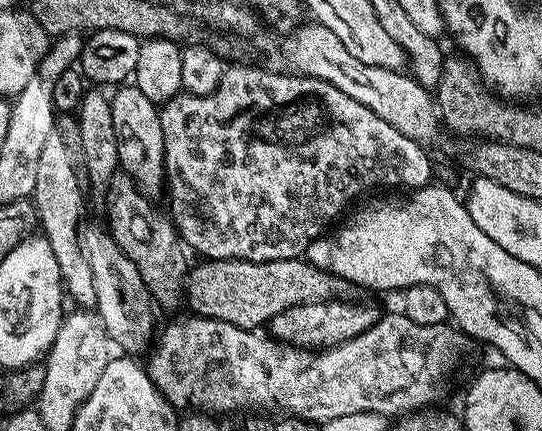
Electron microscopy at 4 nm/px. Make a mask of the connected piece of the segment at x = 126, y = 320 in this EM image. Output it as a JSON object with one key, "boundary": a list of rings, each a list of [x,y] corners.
{"boundary":[[[83,223],[78,229],[80,250],[84,250],[84,258],[88,258],[88,266],[92,266],[92,283],[96,286],[96,311],[102,320],[106,335],[111,345],[123,348],[123,353],[145,353],[151,347],[156,336],[154,328],[154,308],[150,291],[144,286],[144,278],[140,278],[140,270],[136,270],[136,262],[120,250],[120,246],[105,227],[98,224]]]}

